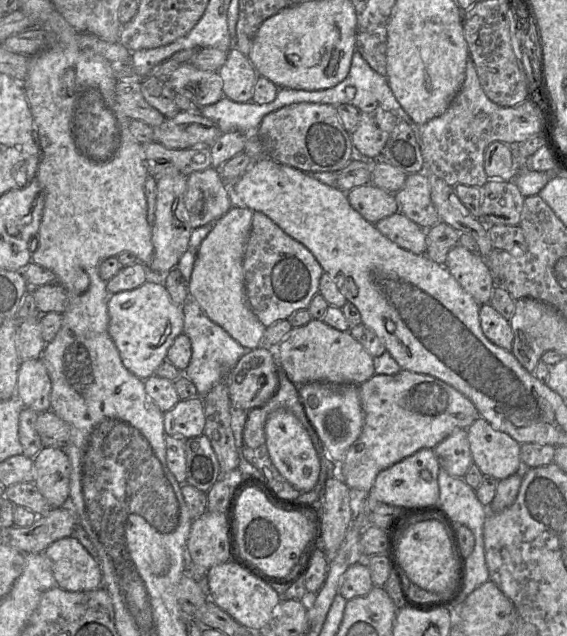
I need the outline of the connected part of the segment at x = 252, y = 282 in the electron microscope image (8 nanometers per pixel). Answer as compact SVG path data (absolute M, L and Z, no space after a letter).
M253 212L244 251L243 271L247 302L266 328L278 320L287 320L298 310L307 309L313 297L319 293L320 278L324 273L321 265L304 245L284 233L261 212Z

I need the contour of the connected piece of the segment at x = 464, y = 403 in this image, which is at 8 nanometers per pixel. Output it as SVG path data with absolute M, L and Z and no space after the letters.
M401 369L397 374L374 374L358 386L363 410L363 427L357 440L349 447L338 475L354 494L368 494L377 475L395 463L421 449L434 449L440 442L458 429L467 429L478 417L474 404L447 383L426 374Z

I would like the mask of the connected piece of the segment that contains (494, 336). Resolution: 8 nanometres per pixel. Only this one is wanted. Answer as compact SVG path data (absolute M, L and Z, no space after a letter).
M490 303L479 310L480 327L488 340L504 350L510 351L513 334L509 322Z

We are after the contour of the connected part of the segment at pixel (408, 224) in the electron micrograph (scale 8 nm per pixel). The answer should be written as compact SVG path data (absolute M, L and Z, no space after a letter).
M397 212L375 224L378 231L400 248L416 255L426 255L426 229Z

